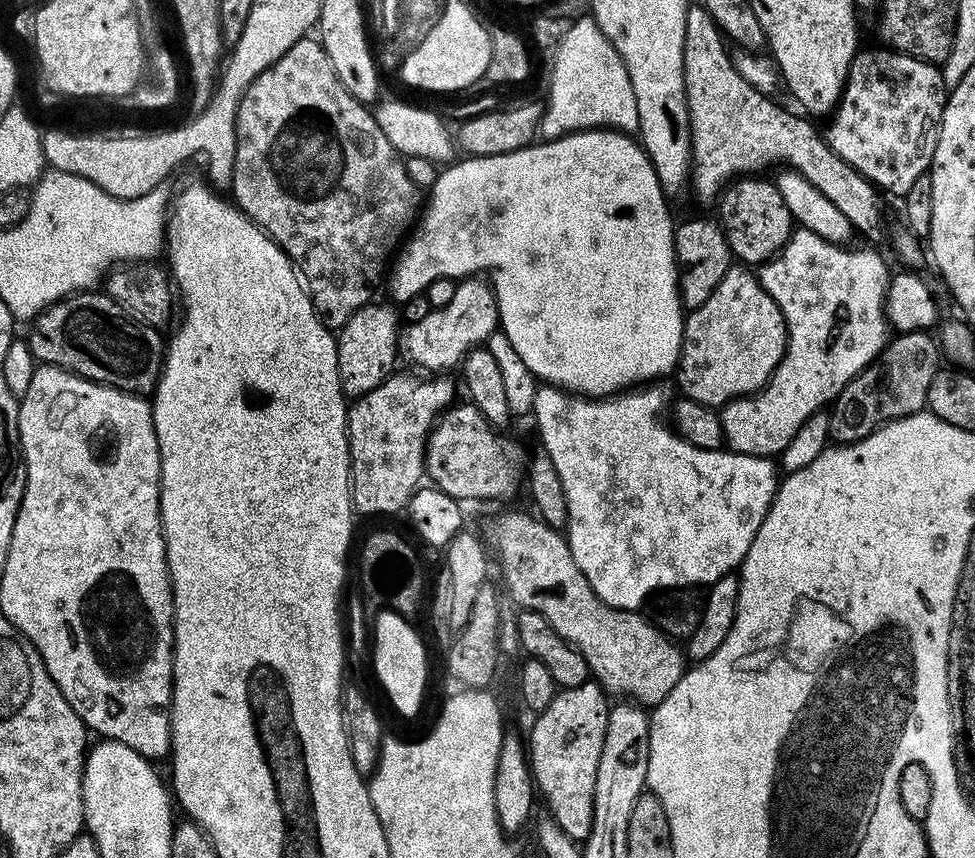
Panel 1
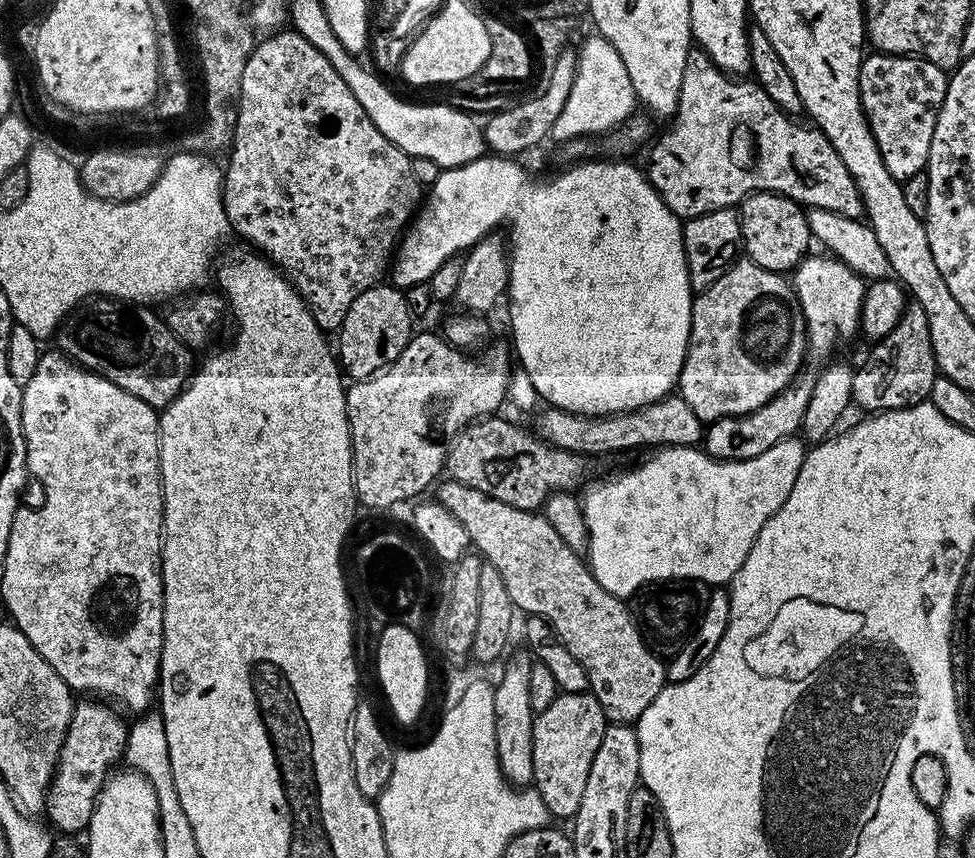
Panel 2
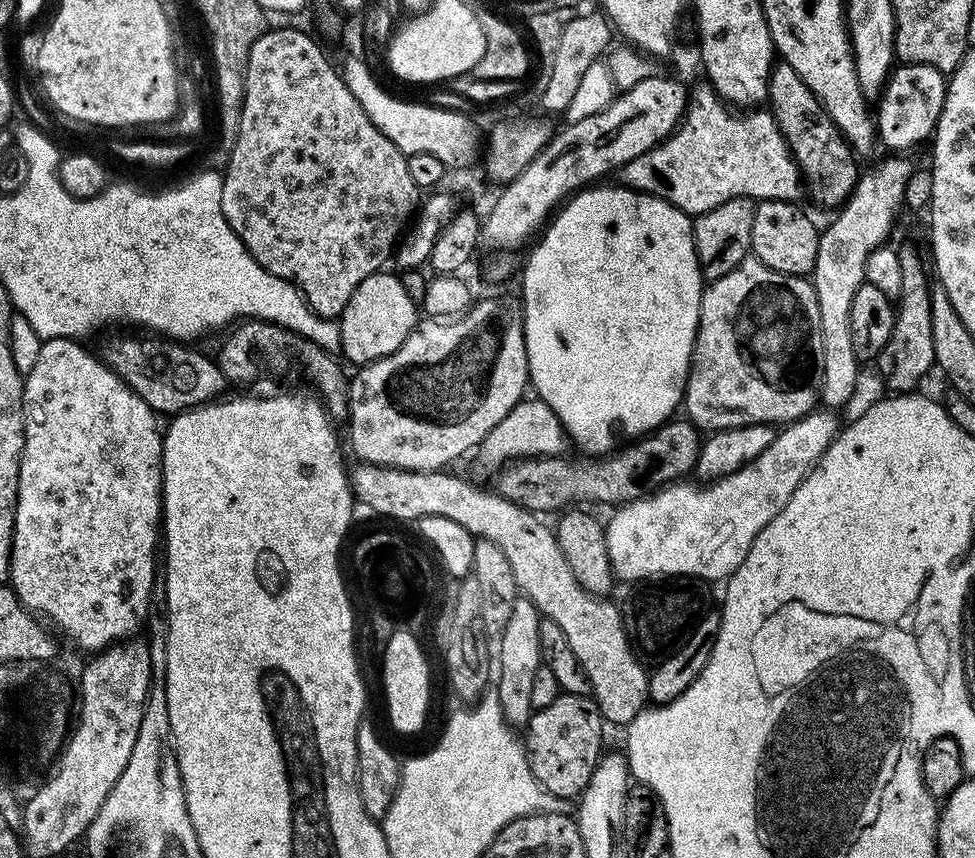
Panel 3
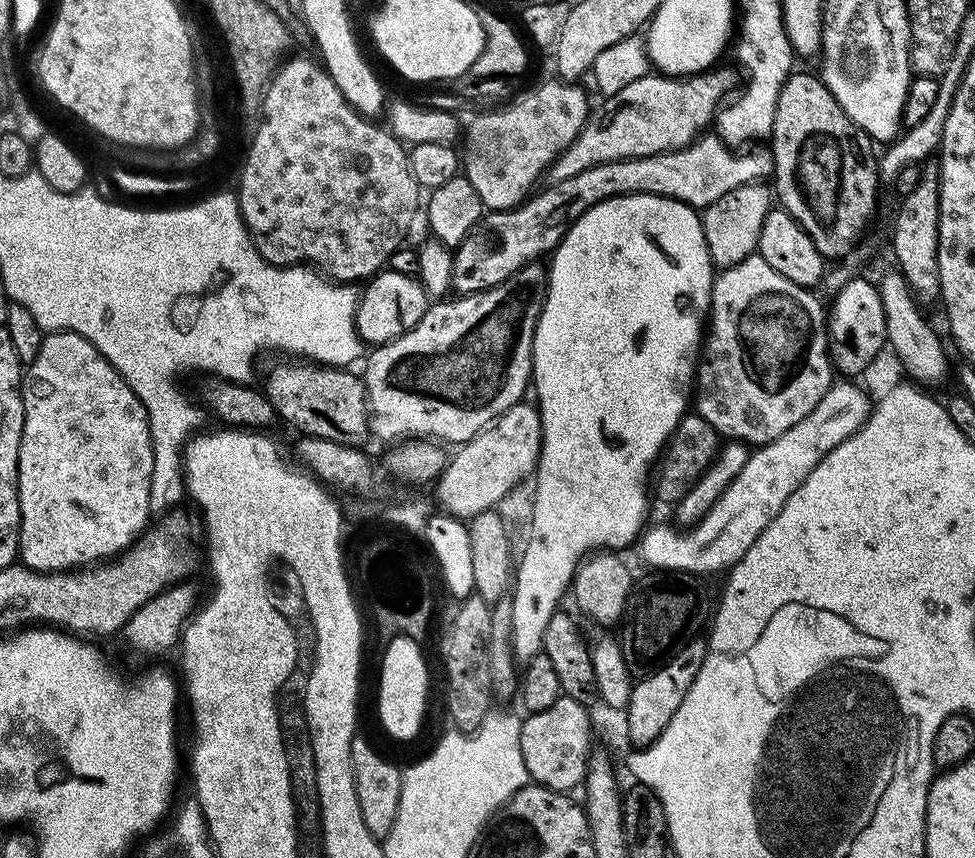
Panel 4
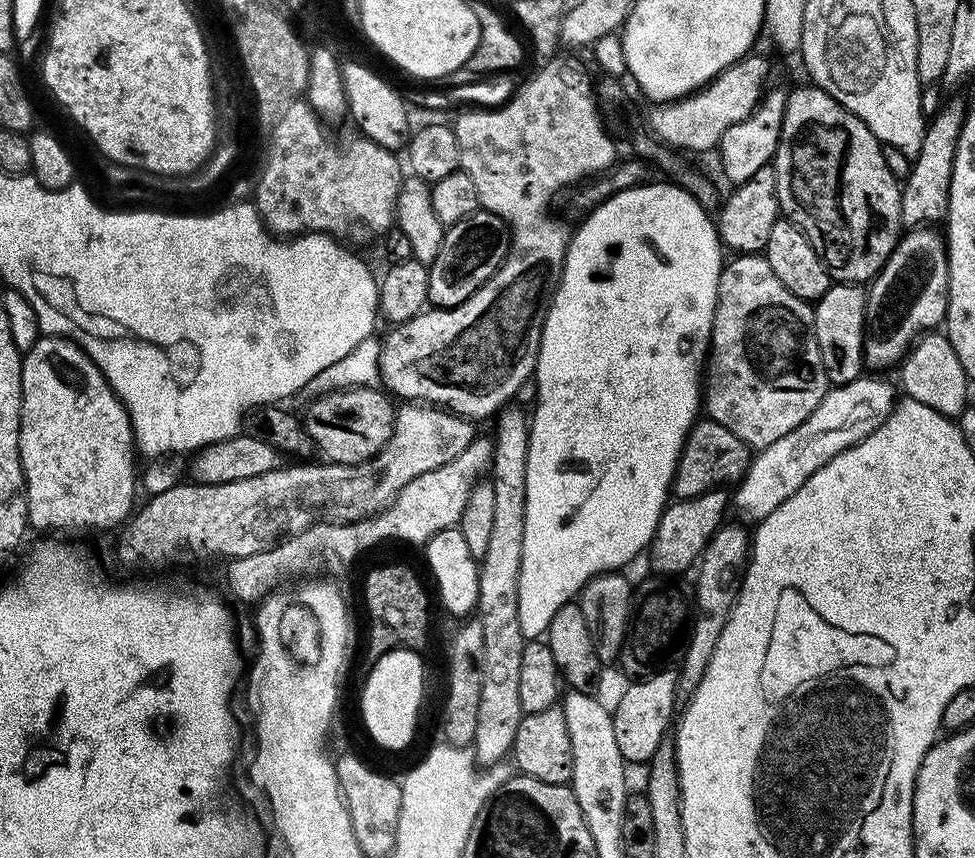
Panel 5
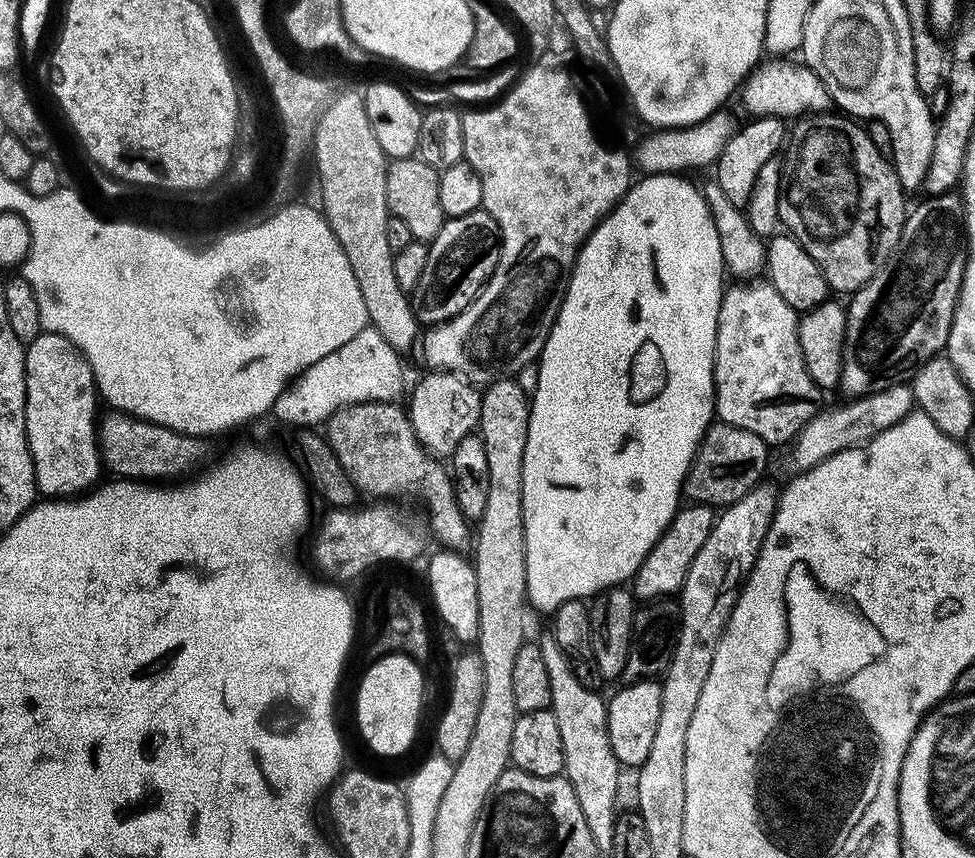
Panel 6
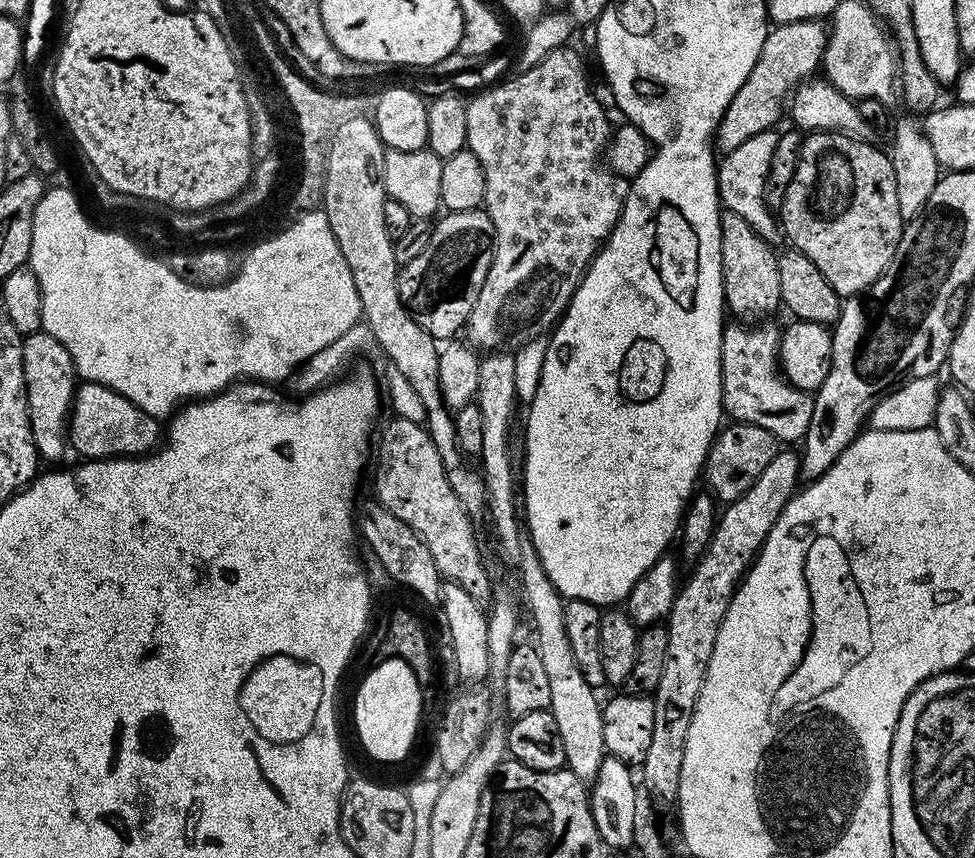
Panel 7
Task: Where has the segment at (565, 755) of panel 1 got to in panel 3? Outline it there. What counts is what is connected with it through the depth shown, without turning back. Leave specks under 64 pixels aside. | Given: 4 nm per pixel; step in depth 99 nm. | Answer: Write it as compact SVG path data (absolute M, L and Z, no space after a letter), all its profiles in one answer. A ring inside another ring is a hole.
M565 692L558 698L554 698L550 706L535 709L526 725L528 737L525 735L522 740L534 778L538 778L540 785L559 800L576 800L586 790L596 769L596 763L600 761L602 749L605 747L603 746L604 728L606 729L606 721L591 695L575 696Z

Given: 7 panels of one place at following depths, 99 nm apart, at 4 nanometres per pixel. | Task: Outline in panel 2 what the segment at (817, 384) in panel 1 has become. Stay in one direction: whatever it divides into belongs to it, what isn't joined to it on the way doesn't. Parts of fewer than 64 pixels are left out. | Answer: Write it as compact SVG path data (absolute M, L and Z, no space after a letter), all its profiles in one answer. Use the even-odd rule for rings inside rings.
M823 255L805 256L790 276L790 283L792 289L796 291L804 315L804 325L808 331L810 343L807 359L811 363L813 360L816 366L827 365L833 359L832 351L835 350L840 336L852 336L860 332L860 311L866 287L865 277L857 276L854 270L847 268L835 256ZM801 371L791 386L784 388L770 402L766 402L766 406L745 416L727 416L711 421L704 430L703 451L715 460L749 460L758 458L758 454L766 454L770 446L795 437L800 431L802 414L806 414L806 402L810 402L817 378L815 371L808 371Z

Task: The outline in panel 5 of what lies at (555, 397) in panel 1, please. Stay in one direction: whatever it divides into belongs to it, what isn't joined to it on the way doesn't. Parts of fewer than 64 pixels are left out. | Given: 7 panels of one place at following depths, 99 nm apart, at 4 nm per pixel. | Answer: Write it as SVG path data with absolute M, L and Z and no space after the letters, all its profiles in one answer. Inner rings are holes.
M872 374L861 375L860 379L849 384L829 387L826 398L818 402L818 410L814 410L802 426L794 426L794 430L778 438L778 442L770 442L770 446L759 449L753 455L744 479L735 489L734 508L749 516L752 522L766 519L771 512L778 510L778 506L782 506L782 502L786 502L786 498L790 498L790 494L794 494L794 490L798 490L798 486L802 486L802 482L806 482L806 478L826 466L826 462L878 430L896 407L898 392L886 381L875 380L868 375Z

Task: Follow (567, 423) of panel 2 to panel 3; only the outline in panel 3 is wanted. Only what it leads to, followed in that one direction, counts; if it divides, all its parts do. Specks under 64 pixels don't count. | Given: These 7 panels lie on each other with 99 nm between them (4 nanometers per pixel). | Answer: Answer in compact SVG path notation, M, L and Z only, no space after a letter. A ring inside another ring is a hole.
M525 398L486 434L486 438L479 446L480 460L488 468L499 470L513 460L535 458L537 456L564 456L570 448L568 432L558 422L558 414L546 406L546 402L539 398Z

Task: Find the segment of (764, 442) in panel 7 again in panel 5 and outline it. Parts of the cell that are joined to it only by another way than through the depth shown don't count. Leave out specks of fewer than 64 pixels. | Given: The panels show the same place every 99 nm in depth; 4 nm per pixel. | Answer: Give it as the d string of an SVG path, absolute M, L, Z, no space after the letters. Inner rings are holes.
M707 418L697 419L684 439L680 461L676 463L676 477L672 480L671 495L677 500L689 500L709 492L712 488L735 485L744 479L752 464L753 449L738 434L730 434L726 426Z

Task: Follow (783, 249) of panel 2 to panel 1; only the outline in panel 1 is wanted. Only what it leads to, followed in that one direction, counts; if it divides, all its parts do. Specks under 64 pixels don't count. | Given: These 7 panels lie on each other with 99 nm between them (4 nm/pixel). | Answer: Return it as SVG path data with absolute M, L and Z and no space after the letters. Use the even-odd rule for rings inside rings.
M756 174L741 176L733 180L718 197L718 223L726 234L733 257L744 266L759 266L774 259L794 231L790 206L786 206L782 194L778 194L775 183L771 179L760 179L764 178Z

